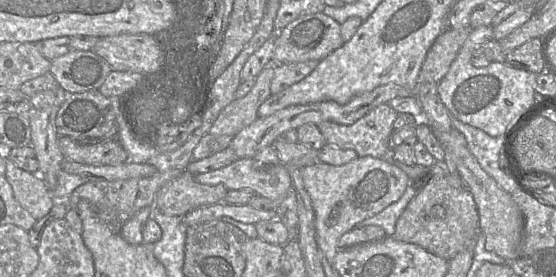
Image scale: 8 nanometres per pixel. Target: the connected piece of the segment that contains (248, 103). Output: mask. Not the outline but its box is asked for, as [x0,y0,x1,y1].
[209,64,275,136]

